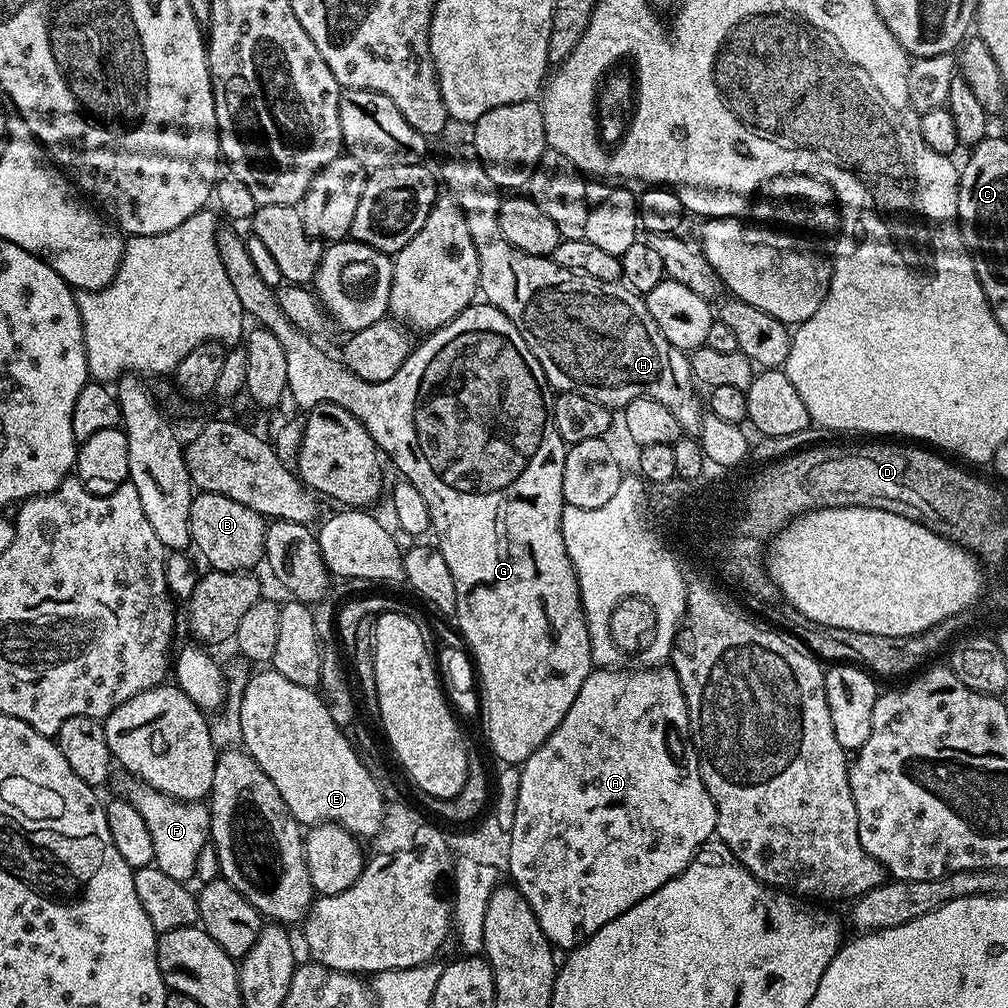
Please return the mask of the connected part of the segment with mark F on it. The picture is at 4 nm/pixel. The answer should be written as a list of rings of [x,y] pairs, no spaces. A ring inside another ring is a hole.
[[[124,778],[120,788],[124,791],[121,792],[123,799],[128,800],[130,806],[134,806],[134,810],[138,810],[138,814],[142,814],[142,822],[146,822],[146,830],[150,830],[150,839],[154,842],[155,867],[161,868],[163,872],[170,874],[170,878],[175,880],[191,881],[196,875],[195,863],[198,862],[198,854],[201,853],[203,844],[210,840],[212,834],[212,814],[209,805],[204,802],[175,800],[173,796],[162,794],[135,778]]]

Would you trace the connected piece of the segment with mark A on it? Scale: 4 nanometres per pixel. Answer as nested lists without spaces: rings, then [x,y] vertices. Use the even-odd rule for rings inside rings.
[[[639,666],[633,672],[619,672],[619,667],[611,668],[597,667],[582,682],[582,690],[578,690],[578,698],[566,710],[566,718],[526,758],[520,768],[520,785],[518,786],[518,802],[516,803],[516,813],[514,814],[514,826],[512,827],[509,850],[509,864],[507,875],[511,883],[530,902],[530,910],[538,918],[538,926],[546,934],[546,938],[557,949],[571,950],[584,943],[589,936],[594,935],[606,922],[618,918],[630,906],[642,902],[648,895],[654,894],[670,878],[674,878],[681,870],[692,861],[692,857],[713,839],[716,830],[716,807],[706,790],[706,786],[700,777],[700,765],[695,762],[680,765],[673,758],[668,750],[668,730],[671,724],[687,725],[688,707],[686,698],[680,689],[680,683],[676,677],[676,672],[671,666]]]

